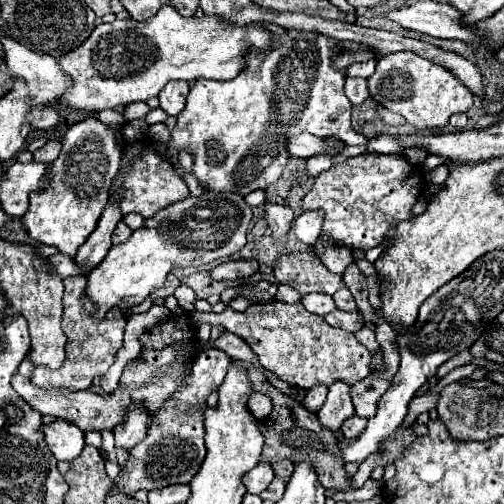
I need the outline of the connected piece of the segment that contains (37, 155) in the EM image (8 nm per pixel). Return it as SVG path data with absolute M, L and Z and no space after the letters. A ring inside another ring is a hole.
M50 140L46 146L42 146L40 150L34 152L34 160L36 162L48 162L48 164L52 164L54 158L58 158L60 148L62 148L62 144L58 140Z

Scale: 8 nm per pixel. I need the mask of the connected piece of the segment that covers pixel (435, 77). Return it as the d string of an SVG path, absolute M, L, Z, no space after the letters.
M394 52L378 60L376 72L368 78L370 96L388 110L406 118L418 130L444 128L452 114L468 112L472 108L472 92L450 74L446 68L420 58L414 52Z

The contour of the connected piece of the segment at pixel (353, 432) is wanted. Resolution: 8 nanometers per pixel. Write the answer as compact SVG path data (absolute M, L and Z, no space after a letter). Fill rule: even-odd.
M350 416L348 420L344 420L342 424L342 432L346 438L358 438L364 430L366 430L366 418L360 418L360 416Z

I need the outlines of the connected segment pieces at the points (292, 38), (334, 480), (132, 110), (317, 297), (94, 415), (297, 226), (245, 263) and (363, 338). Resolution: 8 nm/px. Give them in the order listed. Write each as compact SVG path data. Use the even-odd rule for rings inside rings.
M286 30L286 36L274 34L272 50L252 50L246 58L248 68L234 80L196 80L196 86L192 86L188 94L186 108L178 114L176 126L170 132L168 150L186 150L194 158L194 176L210 192L238 192L246 196L254 190L264 190L282 176L290 160L290 156L286 156L286 142L294 134L322 132L322 138L352 138L352 104L342 90L346 78L330 66L330 46L334 46L334 42L334 38L326 38L322 34Z
M270 386L268 396L272 398L272 414L270 418L260 420L260 430L266 438L264 444L264 452L262 452L262 460L266 462L276 462L276 460L306 460L314 466L314 470L318 472L320 484L326 490L336 490L336 492L348 492L354 488L352 484L352 476L346 472L344 468L344 460L338 448L338 440L334 436L334 432L330 432L328 428L324 428L320 424L320 420L316 418L316 414L308 412L298 400L288 398L286 394L282 394L280 390L276 390L274 386Z
M132 102L132 104L128 104L128 106L124 108L124 114L122 114L122 116L124 116L126 122L130 122L130 120L134 120L134 118L144 118L148 110L150 110L150 108L148 108L146 102Z
M316 292L314 294L306 294L302 298L302 304L304 304L304 308L308 312L318 314L318 316L326 316L328 312L332 312L336 308L332 296L328 296L328 294L316 294Z
M180 350L178 358L170 364L170 366L162 366L162 368L154 368L152 364L146 364L144 360L134 360L130 362L120 378L118 388L112 394L94 394L88 390L80 390L80 392L70 392L70 390L38 390L28 378L16 374L12 378L12 388L34 408L38 410L42 416L50 414L54 418L62 418L68 420L72 424L76 424L80 430L96 430L96 432L104 432L104 430L114 430L118 424L122 424L126 420L126 412L132 406L132 402L140 402L142 408L154 416L162 404L182 386L182 382L192 374L192 366L194 366L194 358L196 352L194 350ZM156 370L164 372L166 376L156 376Z
M304 212L304 214L300 214L294 220L292 232L306 246L314 246L316 240L318 240L318 236L322 234L320 226L322 226L322 214L318 214L318 212Z
M250 258L250 260L230 260L218 264L210 270L210 276L212 280L238 280L238 278L248 278L256 272L258 272L258 262Z
M366 326L364 330L360 328L358 332L356 332L356 338L364 344L364 346L368 346L370 350L374 350L374 354L378 354L378 342L376 342L376 338L374 338L374 332L372 332L372 328L370 326Z

